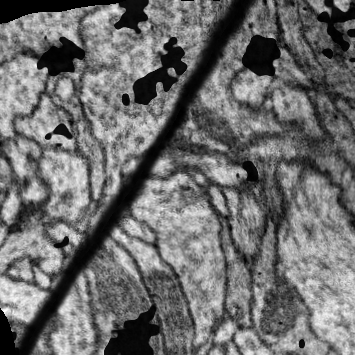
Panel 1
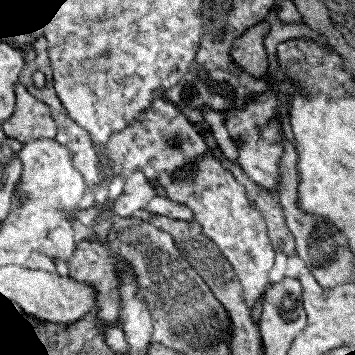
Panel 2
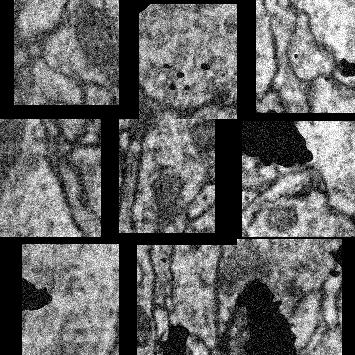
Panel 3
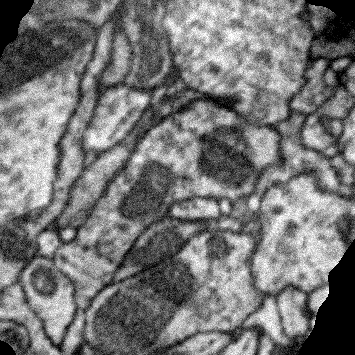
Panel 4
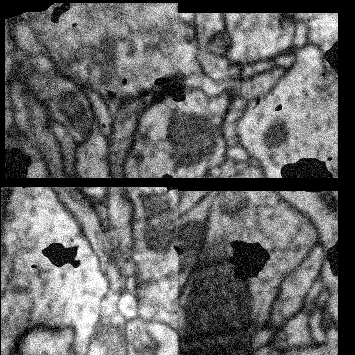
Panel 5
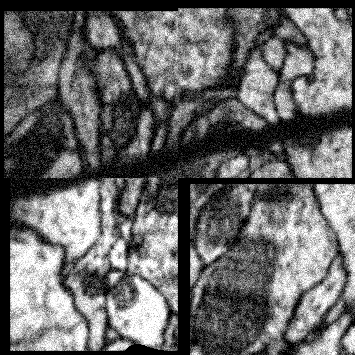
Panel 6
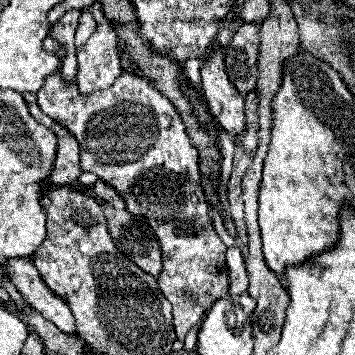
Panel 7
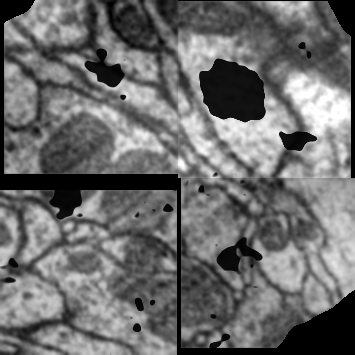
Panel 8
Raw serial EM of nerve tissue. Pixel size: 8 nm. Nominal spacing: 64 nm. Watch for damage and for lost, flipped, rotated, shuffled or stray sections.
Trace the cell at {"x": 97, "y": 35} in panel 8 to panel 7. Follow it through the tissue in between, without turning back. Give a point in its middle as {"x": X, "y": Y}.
{"x": 226, "y": 104}

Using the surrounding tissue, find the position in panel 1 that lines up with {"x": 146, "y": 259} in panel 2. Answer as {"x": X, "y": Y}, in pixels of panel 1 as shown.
{"x": 96, "y": 272}

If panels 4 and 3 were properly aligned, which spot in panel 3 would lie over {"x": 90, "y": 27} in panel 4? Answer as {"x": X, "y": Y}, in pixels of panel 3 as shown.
{"x": 63, "y": 96}

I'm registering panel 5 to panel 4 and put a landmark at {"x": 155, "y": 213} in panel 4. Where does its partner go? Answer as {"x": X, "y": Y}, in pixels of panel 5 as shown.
{"x": 175, "y": 225}

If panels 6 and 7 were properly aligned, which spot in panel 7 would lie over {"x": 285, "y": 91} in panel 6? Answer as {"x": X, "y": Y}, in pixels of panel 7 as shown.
{"x": 70, "y": 61}

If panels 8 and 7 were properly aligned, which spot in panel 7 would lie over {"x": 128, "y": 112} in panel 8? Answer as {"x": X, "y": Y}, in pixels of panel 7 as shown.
{"x": 186, "y": 127}

